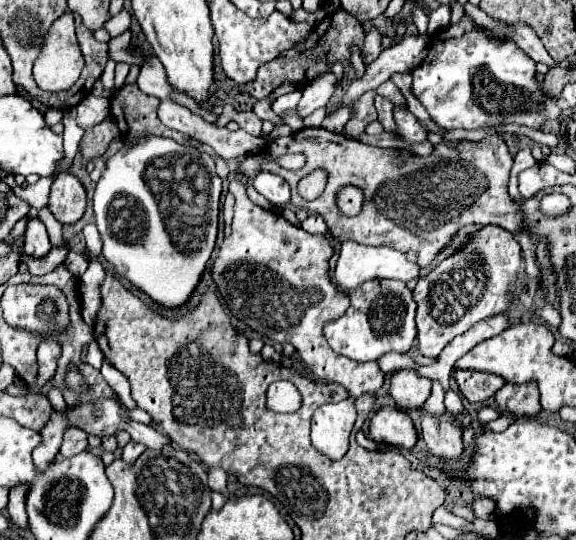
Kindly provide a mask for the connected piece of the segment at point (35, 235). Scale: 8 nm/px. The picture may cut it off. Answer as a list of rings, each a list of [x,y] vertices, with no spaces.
[[[27,218],[27,228],[25,228],[25,244],[23,252],[29,256],[45,256],[51,248],[45,224],[39,218]]]

